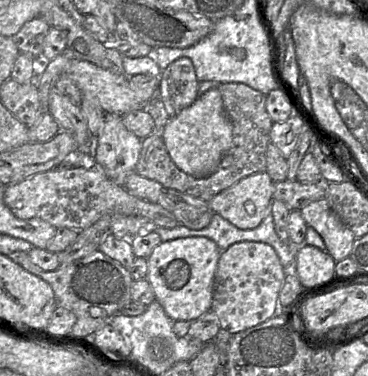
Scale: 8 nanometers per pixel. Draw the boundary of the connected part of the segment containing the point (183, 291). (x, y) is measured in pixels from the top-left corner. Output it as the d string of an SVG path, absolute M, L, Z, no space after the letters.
M201 236L185 237L161 242L156 246L148 259L146 279L155 293L156 301L173 321L195 321L211 310L214 295L214 276L221 250L211 239Z

